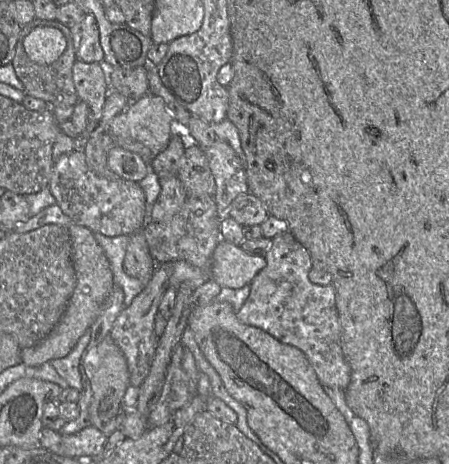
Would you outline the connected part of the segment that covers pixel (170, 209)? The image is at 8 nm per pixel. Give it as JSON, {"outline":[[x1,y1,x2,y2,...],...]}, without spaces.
{"outline":[[178,175,160,176,161,191,153,206,149,207,149,221,171,219,188,197]]}

